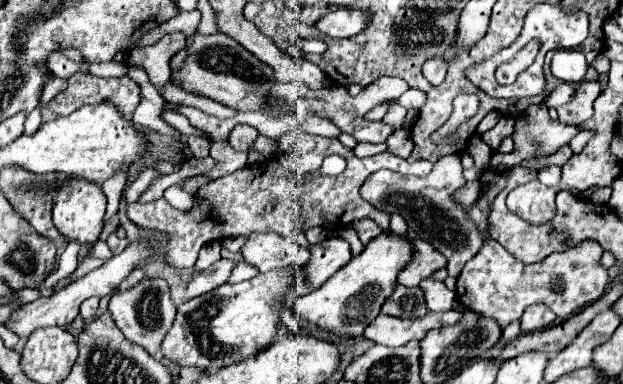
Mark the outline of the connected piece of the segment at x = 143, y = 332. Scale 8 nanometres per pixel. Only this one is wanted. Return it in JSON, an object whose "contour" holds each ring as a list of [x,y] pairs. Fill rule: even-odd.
{"contour":[[[143,280],[135,288],[113,294],[109,300],[109,312],[127,340],[143,346],[151,356],[159,356],[159,344],[175,320],[175,306],[171,304],[169,286],[165,280]]]}

